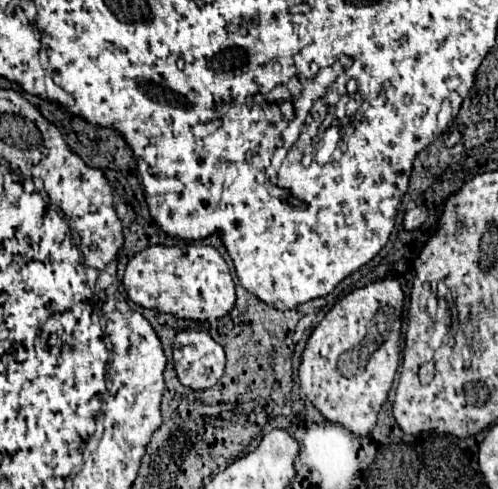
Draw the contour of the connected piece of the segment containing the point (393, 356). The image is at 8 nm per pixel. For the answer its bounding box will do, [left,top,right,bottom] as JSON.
[298,276,404,436]

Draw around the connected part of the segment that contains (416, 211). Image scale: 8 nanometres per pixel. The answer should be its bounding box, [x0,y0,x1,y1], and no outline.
[402,206,428,232]

